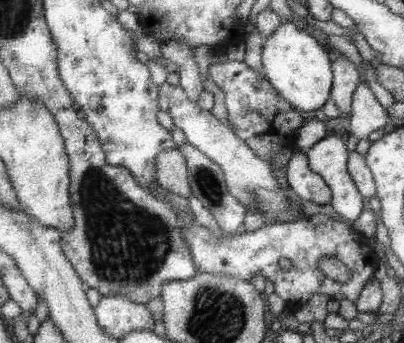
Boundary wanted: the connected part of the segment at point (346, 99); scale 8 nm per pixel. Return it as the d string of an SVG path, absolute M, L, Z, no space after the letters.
M335 53L332 62L332 87L330 88L330 101L341 113L351 111L351 97L356 86L362 83L361 67L350 62L343 55Z

